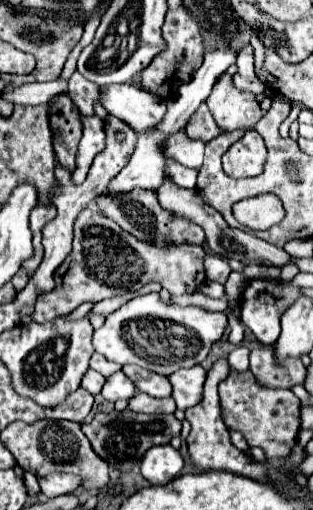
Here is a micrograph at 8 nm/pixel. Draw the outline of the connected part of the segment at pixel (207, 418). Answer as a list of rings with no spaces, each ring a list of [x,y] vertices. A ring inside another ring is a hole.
[[[220,358],[212,366],[212,370],[208,372],[208,378],[206,378],[206,384],[204,384],[204,398],[202,398],[202,402],[196,404],[194,408],[186,410],[186,420],[192,424],[190,436],[186,438],[190,458],[192,458],[194,466],[196,466],[196,470],[228,470],[228,472],[234,472],[234,474],[240,474],[240,476],[246,476],[246,478],[252,478],[252,480],[258,480],[258,482],[266,482],[266,470],[258,462],[254,462],[250,456],[240,452],[230,442],[228,428],[222,422],[218,384],[226,376],[228,376],[228,362],[224,358]]]

